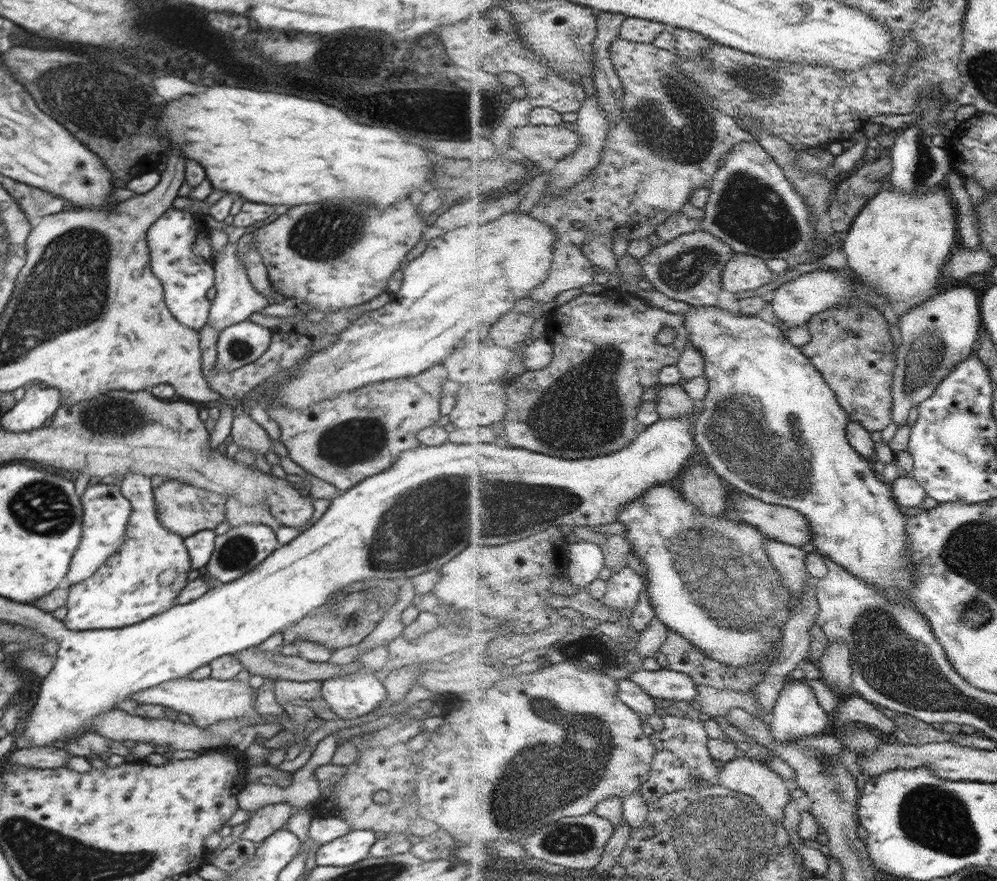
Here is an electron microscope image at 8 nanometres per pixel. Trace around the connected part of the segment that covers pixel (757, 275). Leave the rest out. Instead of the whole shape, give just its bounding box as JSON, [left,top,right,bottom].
[723,253,775,294]

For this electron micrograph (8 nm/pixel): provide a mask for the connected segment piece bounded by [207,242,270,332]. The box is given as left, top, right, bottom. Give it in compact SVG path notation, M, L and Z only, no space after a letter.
M228 242L221 252L215 256L213 270L215 271L213 288L216 289L216 298L211 301L207 323L214 330L222 332L232 324L248 320L250 315L254 313L266 311L270 302L252 287L236 244Z

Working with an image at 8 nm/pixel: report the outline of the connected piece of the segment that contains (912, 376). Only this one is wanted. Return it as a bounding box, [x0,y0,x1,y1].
[893,288,980,428]

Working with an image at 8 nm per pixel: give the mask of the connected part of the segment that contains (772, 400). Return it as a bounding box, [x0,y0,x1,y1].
[686,306,917,603]

